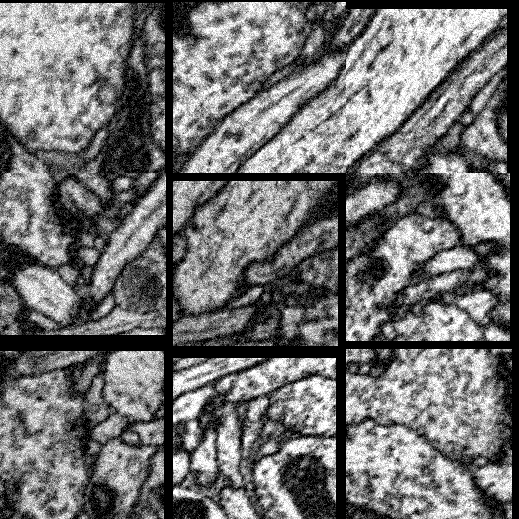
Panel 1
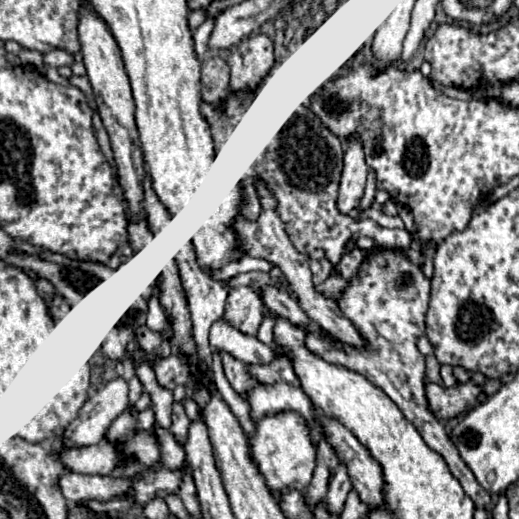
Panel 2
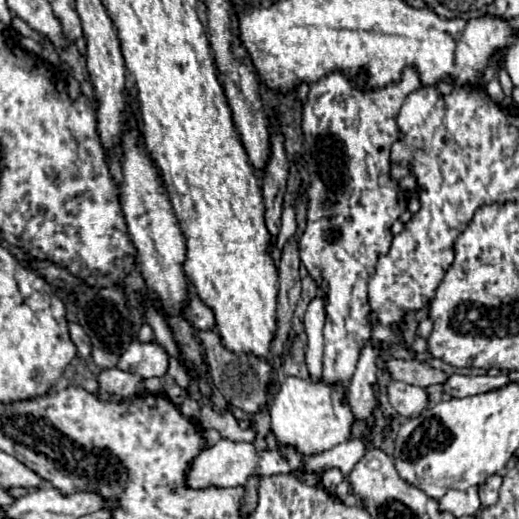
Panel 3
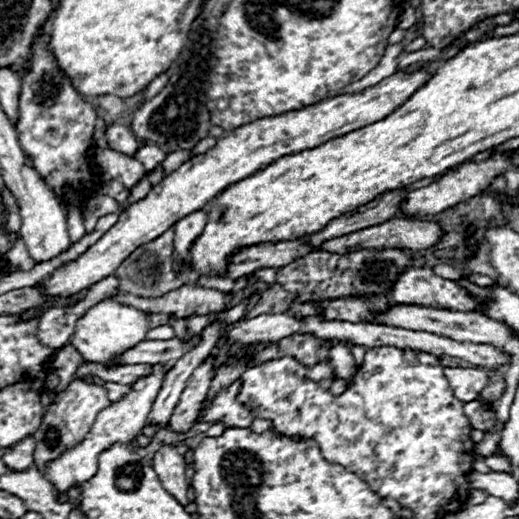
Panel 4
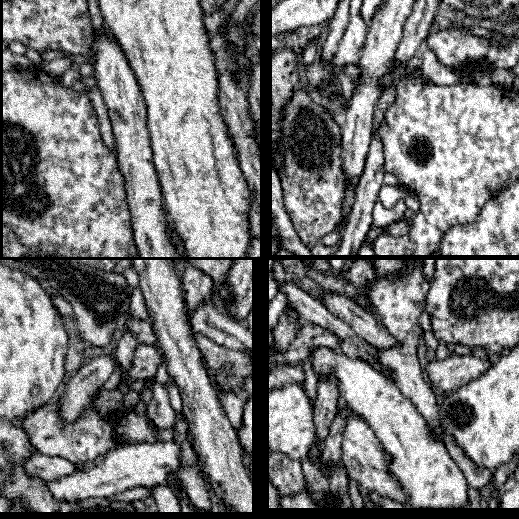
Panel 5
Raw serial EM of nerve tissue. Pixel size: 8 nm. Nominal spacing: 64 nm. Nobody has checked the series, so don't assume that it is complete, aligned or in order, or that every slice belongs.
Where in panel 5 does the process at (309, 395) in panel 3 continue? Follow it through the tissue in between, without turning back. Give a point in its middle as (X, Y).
(288, 424)

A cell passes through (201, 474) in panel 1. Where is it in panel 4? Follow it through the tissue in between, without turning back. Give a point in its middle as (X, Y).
(179, 372)

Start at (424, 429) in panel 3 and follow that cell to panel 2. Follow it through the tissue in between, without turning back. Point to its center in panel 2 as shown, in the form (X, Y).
(502, 439)

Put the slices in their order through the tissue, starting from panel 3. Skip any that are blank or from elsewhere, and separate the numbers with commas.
3, 1, 4, 5, 2

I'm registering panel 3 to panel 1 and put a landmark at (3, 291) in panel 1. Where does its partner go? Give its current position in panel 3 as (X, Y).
(183, 509)

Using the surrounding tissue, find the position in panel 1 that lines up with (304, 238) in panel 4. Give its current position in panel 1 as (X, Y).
(287, 240)

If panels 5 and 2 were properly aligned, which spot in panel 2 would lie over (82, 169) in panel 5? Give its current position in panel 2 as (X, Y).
(74, 166)

